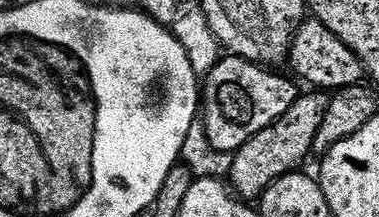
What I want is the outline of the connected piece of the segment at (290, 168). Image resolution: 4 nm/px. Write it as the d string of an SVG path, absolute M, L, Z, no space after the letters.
M302 91L298 98L268 127L256 131L238 149L233 150L230 161L228 184L237 196L243 199L256 199L280 175L293 173L306 156L311 156L316 139L316 131L324 120L324 111L328 111L330 93L326 91Z

